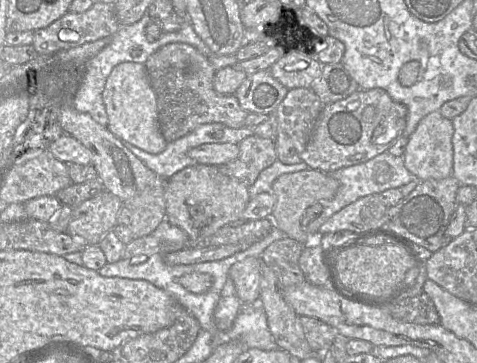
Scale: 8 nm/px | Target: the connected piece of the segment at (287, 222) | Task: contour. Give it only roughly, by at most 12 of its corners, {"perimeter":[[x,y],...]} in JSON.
{"perimeter":[[317,170],[281,175],[273,227],[304,247],[306,209],[333,199],[339,182]]}

